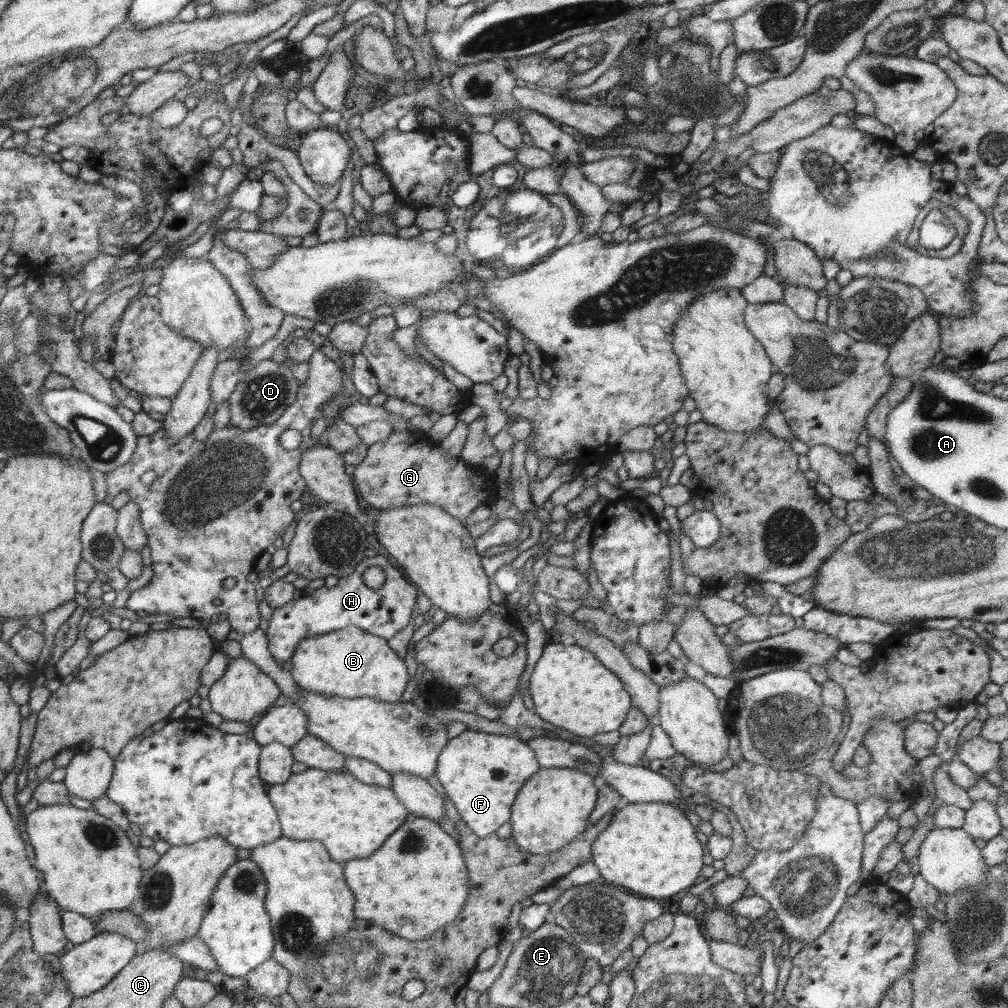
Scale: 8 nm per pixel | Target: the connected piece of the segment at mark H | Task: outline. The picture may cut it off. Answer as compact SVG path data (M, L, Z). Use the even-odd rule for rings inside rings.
M383 555L364 557L362 562L357 564L355 571L351 572L350 576L341 578L336 586L328 588L324 585L310 593L304 591L298 600L293 598L273 609L268 631L265 632L268 650L277 661L288 661L294 656L294 650L302 638L348 627L360 628L388 642L409 624L419 594L419 589L405 580L402 573ZM371 566L379 566L385 572L384 584L377 590L368 588L362 578L362 573Z

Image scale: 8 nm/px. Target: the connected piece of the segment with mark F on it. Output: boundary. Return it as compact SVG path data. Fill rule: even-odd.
M466 730L450 739L441 751L435 776L444 787L444 796L450 798L467 827L480 837L495 833L500 826L509 822L511 808L518 791L521 790L526 780L540 770L536 754L518 736Z

